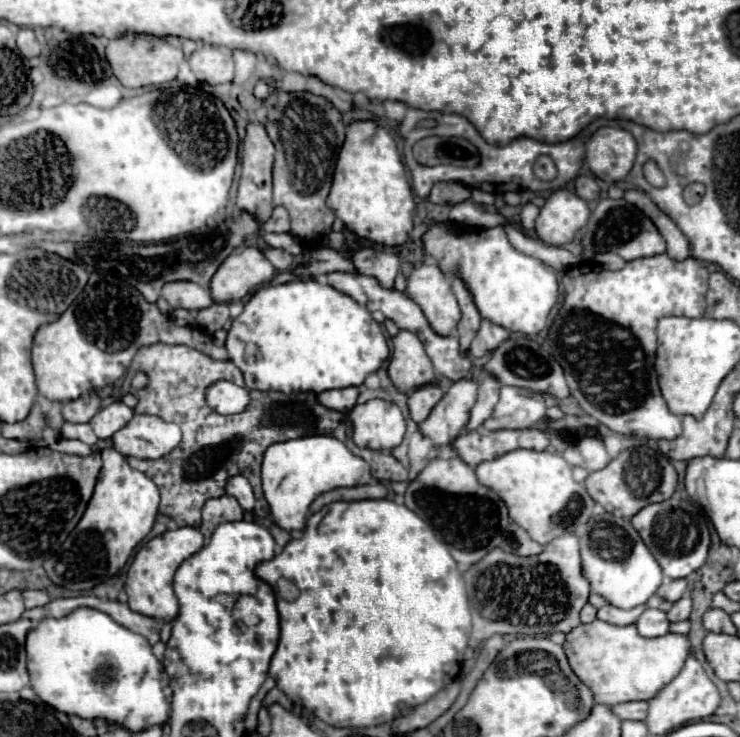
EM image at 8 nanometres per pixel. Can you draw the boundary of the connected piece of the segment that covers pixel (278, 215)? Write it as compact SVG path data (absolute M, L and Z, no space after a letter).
M276 207L272 217L264 223L264 231L268 231L268 233L286 233L286 231L290 231L290 217L288 217L286 209Z

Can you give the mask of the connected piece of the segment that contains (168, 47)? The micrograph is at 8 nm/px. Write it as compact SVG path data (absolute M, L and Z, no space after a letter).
M124 33L122 37L110 39L110 43L106 45L106 59L118 81L128 89L140 89L144 85L162 85L174 81L178 75L180 63L184 61L182 39Z

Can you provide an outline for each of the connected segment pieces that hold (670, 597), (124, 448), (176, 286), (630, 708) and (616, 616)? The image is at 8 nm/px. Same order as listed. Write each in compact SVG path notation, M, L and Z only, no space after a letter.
M678 579L678 581L664 581L658 589L658 595L664 597L666 601L678 601L684 593L686 593L686 587L688 587L688 581L686 579Z
M134 415L132 421L114 433L114 449L124 457L160 459L180 441L180 429L174 423L152 415Z
M176 281L166 283L162 287L162 297L174 307L174 309L188 309L188 311L200 311L214 303L210 297L210 291L192 283L192 281Z
M632 701L632 703L618 703L612 707L612 713L616 717L620 717L622 721L626 719L636 719L636 721L644 721L646 713L648 713L648 703L646 701Z
M604 605L602 609L598 609L598 619L612 623L612 625L632 625L638 621L638 617L642 615L644 607L634 607L634 609L620 609L614 605Z

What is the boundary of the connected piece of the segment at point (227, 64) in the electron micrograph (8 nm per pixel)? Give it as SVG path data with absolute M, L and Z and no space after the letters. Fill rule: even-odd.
M204 45L202 49L194 51L188 59L190 69L200 81L206 81L210 85L228 83L234 77L234 59L232 51L226 47L214 47Z

